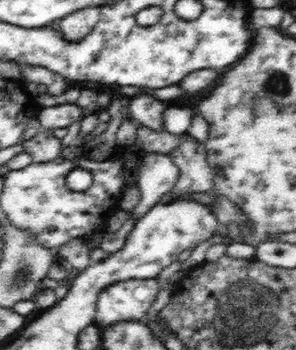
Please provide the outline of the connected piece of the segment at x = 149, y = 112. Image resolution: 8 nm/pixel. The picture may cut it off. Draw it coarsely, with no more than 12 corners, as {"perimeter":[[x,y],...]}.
{"perimeter":[[140,93],[129,100],[129,112],[140,124],[163,130],[166,103]]}

